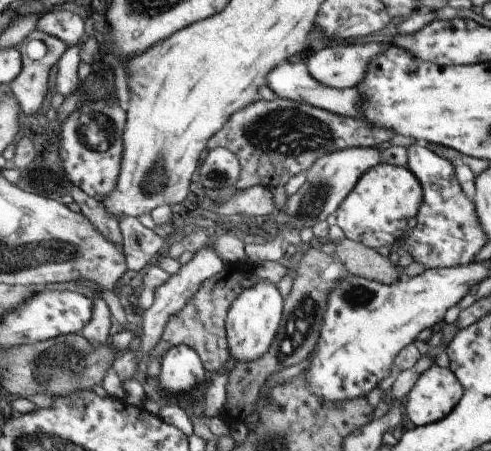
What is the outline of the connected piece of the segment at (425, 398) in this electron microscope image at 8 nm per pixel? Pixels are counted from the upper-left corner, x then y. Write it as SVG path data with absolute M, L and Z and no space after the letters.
M433 365L425 369L415 381L413 387L406 393L403 399L405 417L415 426L429 425L430 423L443 419L459 401L462 387L449 368Z

